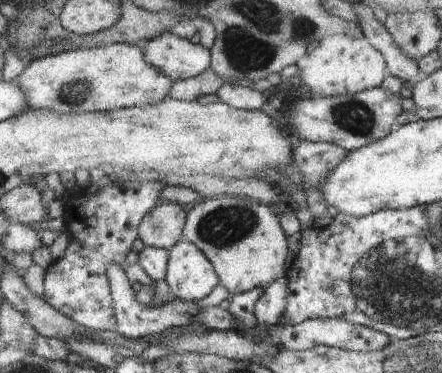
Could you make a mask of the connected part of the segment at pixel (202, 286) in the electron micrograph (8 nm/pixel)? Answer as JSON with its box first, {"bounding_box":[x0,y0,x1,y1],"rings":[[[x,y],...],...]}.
{"bounding_box":[165,239,221,301],"rings":[[[186,239],[170,249],[165,281],[170,294],[184,301],[200,301],[221,285],[215,265],[204,252]]]}

